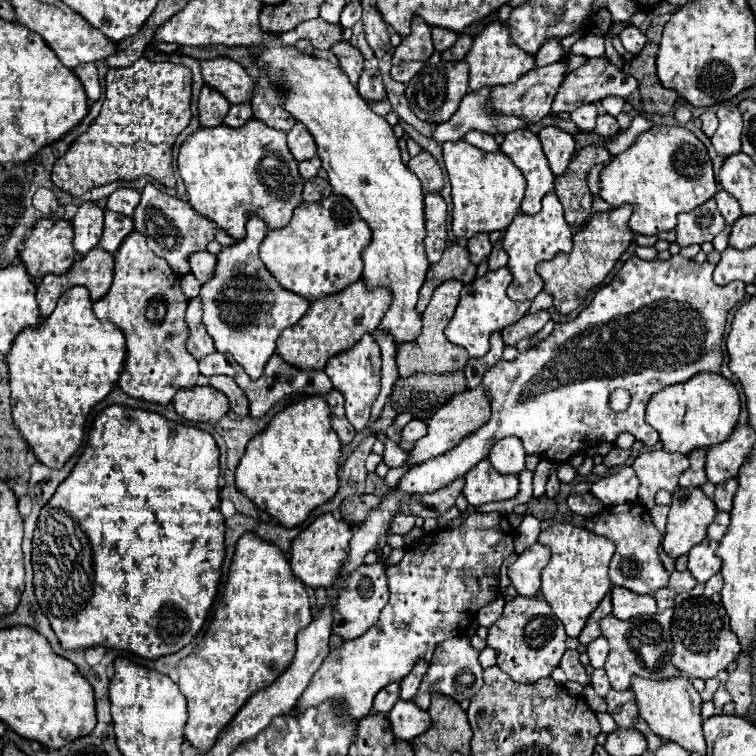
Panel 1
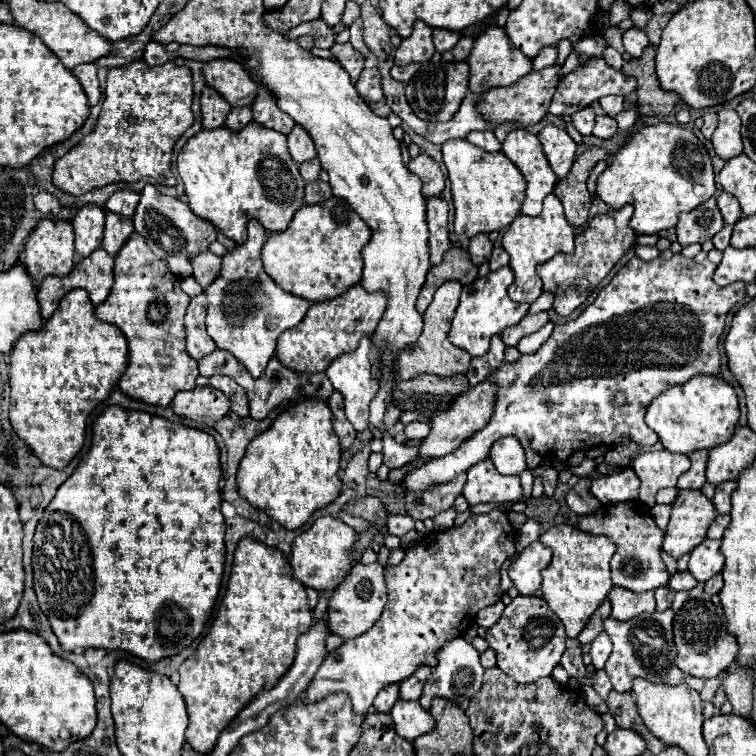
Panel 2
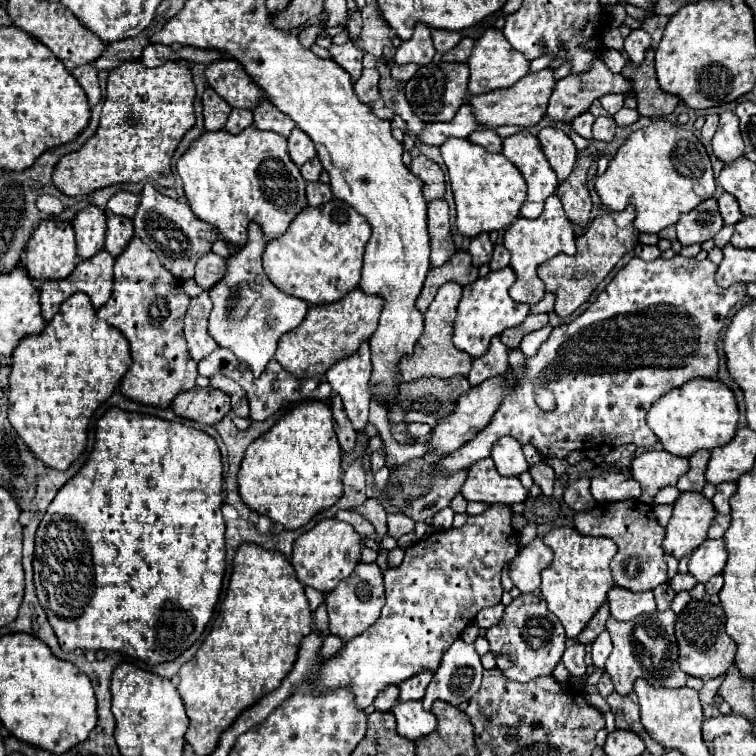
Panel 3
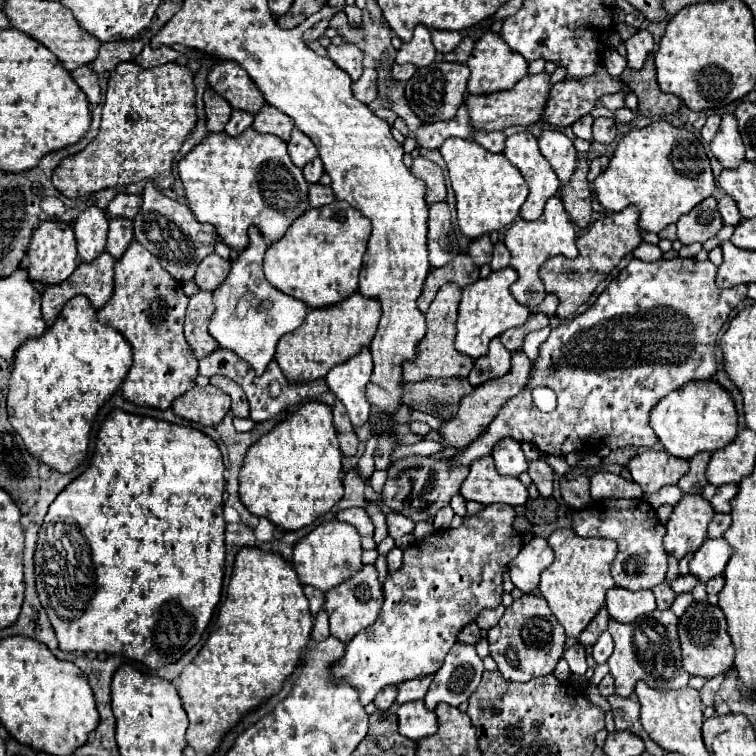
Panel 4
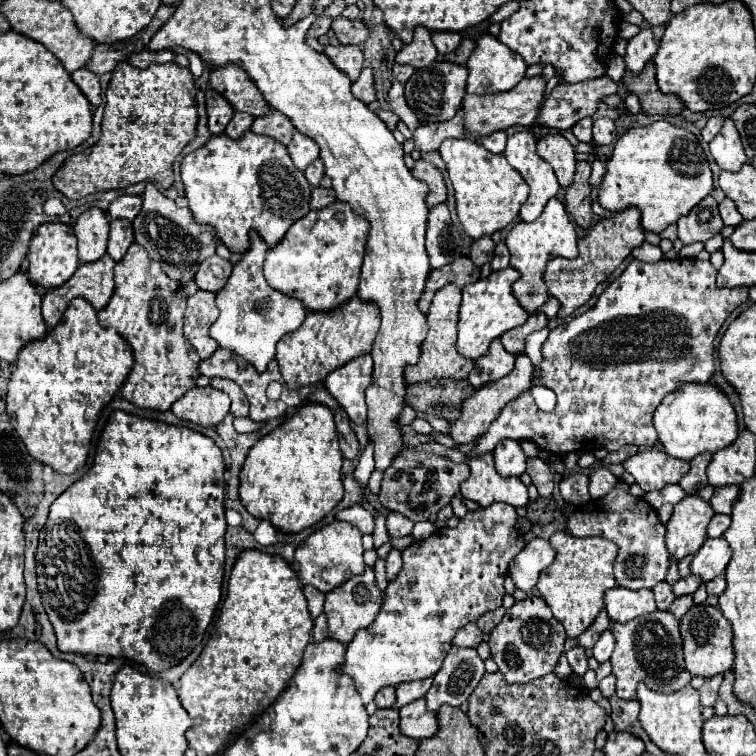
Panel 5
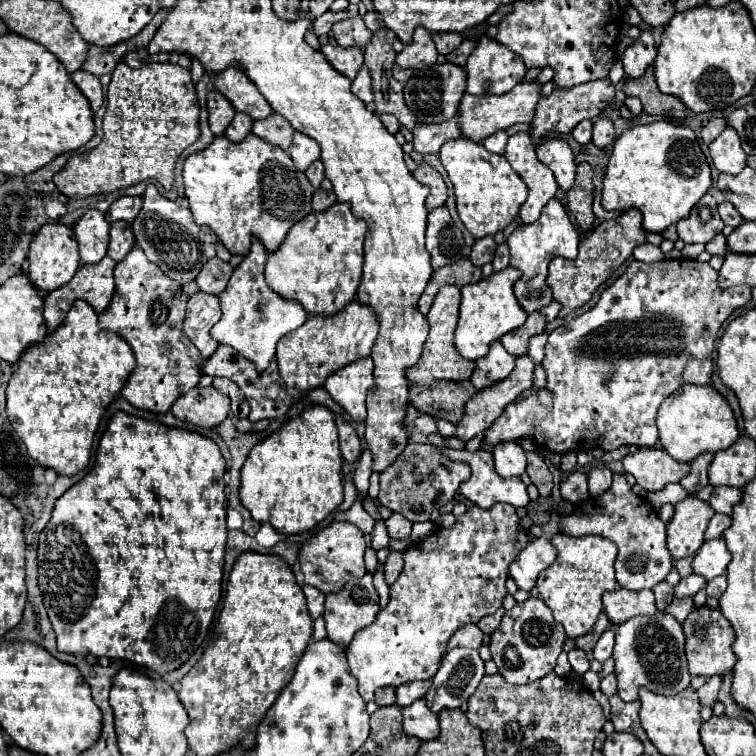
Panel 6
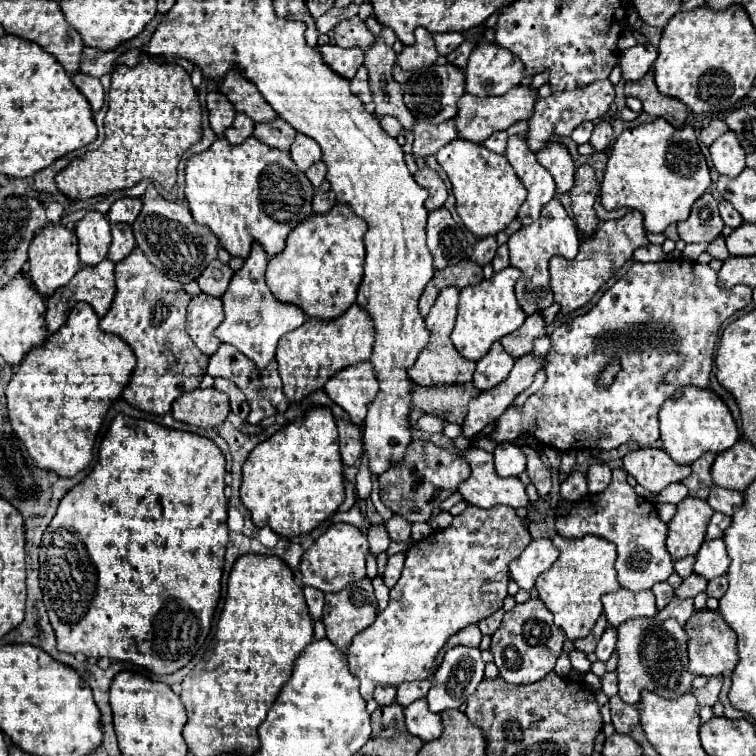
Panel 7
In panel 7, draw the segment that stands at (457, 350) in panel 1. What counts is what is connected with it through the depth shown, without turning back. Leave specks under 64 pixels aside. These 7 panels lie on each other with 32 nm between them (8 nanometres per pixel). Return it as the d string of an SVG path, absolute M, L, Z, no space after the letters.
M454 286L444 288L434 306L430 308L428 316L426 316L426 326L430 330L430 340L426 344L426 348L420 352L416 364L408 370L408 376L414 384L418 386L432 386L432 384L464 384L472 380L476 362L466 360L464 356L460 356L450 340L452 328L456 324L456 316L458 316L458 298L460 298L460 290L456 290Z

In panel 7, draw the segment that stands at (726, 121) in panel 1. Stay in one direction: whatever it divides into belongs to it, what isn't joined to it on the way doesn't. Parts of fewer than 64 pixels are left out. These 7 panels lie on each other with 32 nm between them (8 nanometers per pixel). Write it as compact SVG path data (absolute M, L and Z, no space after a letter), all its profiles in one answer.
M732 130L724 132L710 146L710 156L714 168L724 176L738 176L746 168L746 152L740 148L740 142Z

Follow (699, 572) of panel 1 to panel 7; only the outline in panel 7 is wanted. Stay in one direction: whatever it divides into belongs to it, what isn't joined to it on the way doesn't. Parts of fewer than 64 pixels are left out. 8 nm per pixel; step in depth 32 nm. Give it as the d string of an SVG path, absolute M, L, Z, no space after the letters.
M722 538L718 540L706 540L702 544L702 548L696 554L696 562L694 562L694 572L704 576L706 580L712 580L716 576L726 574L728 570L728 552L726 552L726 544Z

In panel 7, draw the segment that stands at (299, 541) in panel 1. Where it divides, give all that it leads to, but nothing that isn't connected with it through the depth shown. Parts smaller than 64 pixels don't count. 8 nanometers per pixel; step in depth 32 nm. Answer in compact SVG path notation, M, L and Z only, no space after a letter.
M332 524L322 536L314 540L308 550L304 550L300 560L302 582L304 586L312 586L322 592L340 592L346 584L366 576L366 554L368 540L362 530L352 524Z

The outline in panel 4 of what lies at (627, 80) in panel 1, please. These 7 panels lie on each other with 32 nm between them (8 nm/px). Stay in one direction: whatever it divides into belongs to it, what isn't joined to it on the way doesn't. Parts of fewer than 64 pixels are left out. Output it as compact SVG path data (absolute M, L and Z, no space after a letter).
M604 64L596 68L592 76L584 80L562 80L550 90L550 98L544 110L544 120L552 126L572 126L580 116L590 114L594 102L604 94L622 92L626 84L620 78L612 78Z

